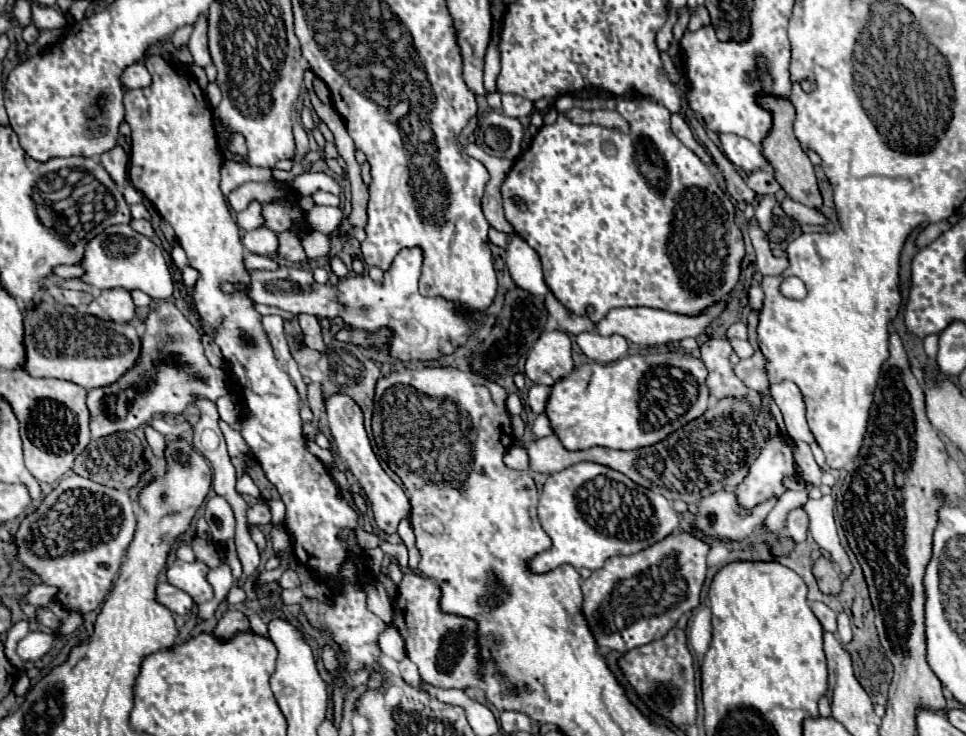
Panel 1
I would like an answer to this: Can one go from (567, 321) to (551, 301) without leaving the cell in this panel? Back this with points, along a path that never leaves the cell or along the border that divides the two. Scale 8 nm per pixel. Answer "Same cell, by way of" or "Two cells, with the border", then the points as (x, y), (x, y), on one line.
Same cell, by way of (558, 311)

